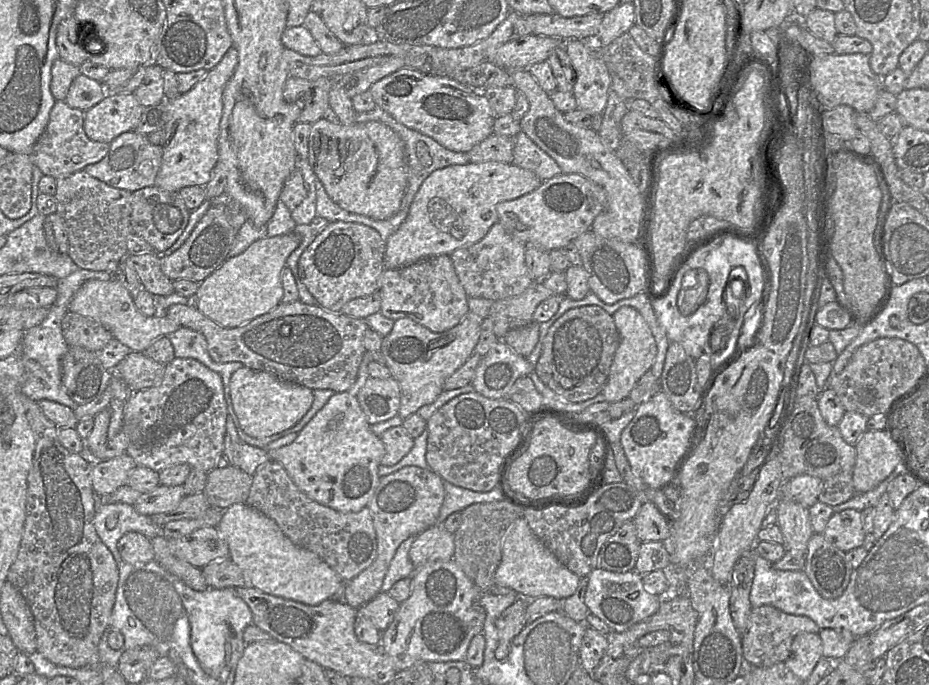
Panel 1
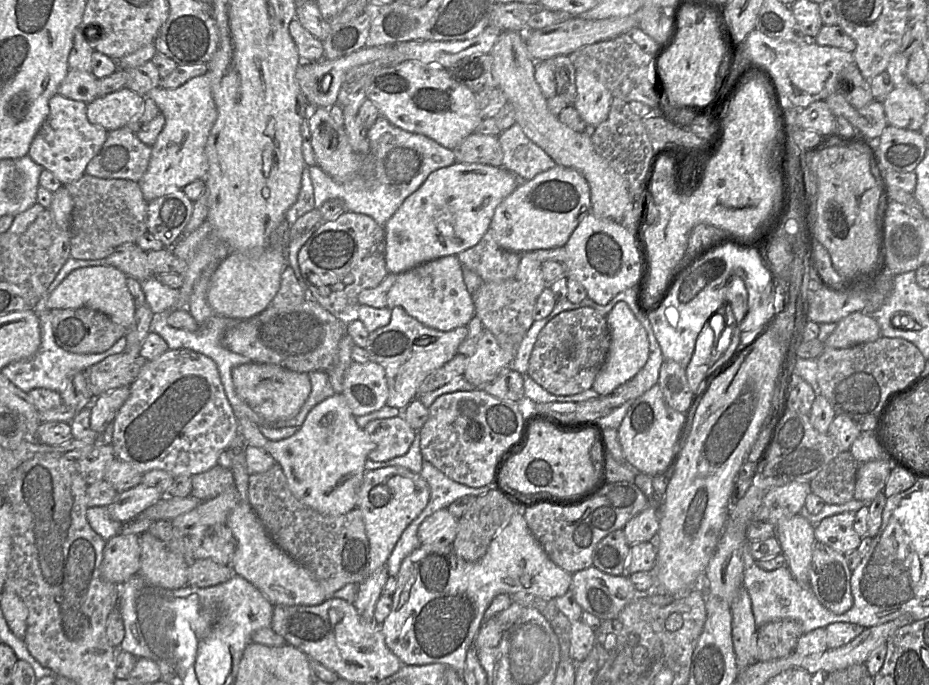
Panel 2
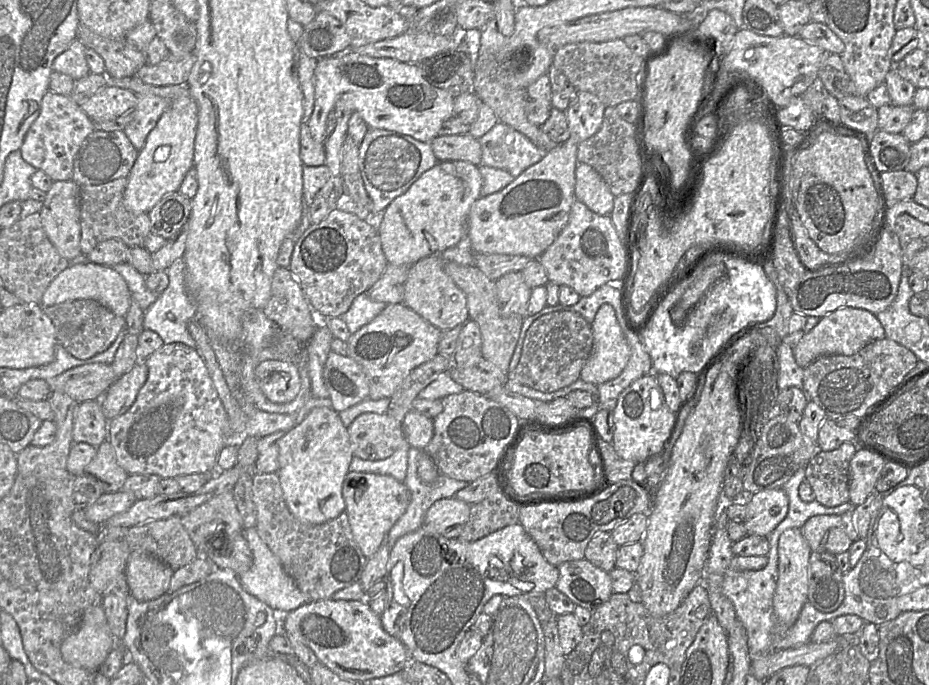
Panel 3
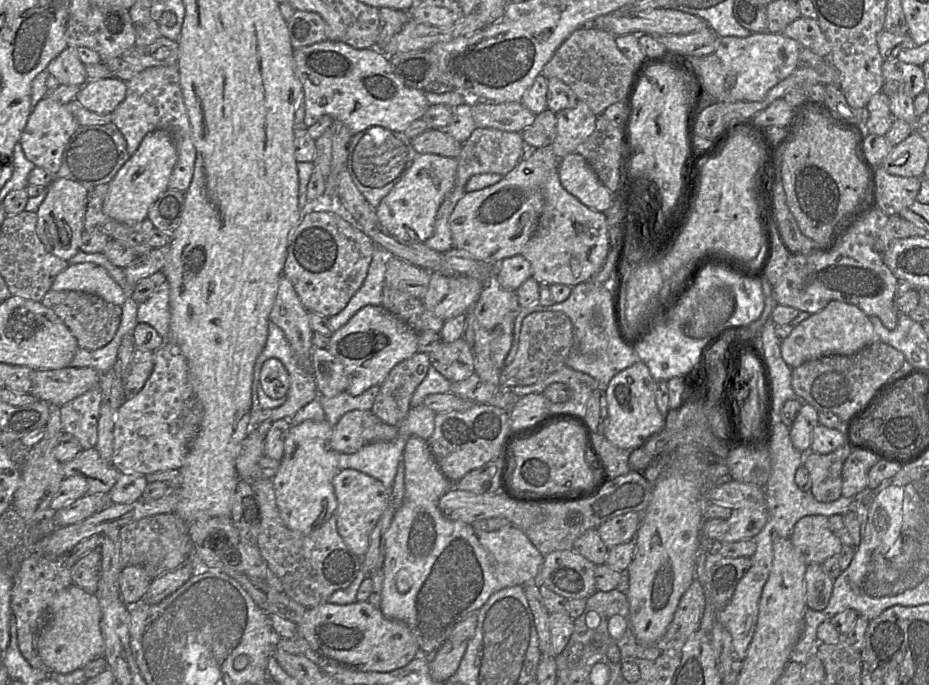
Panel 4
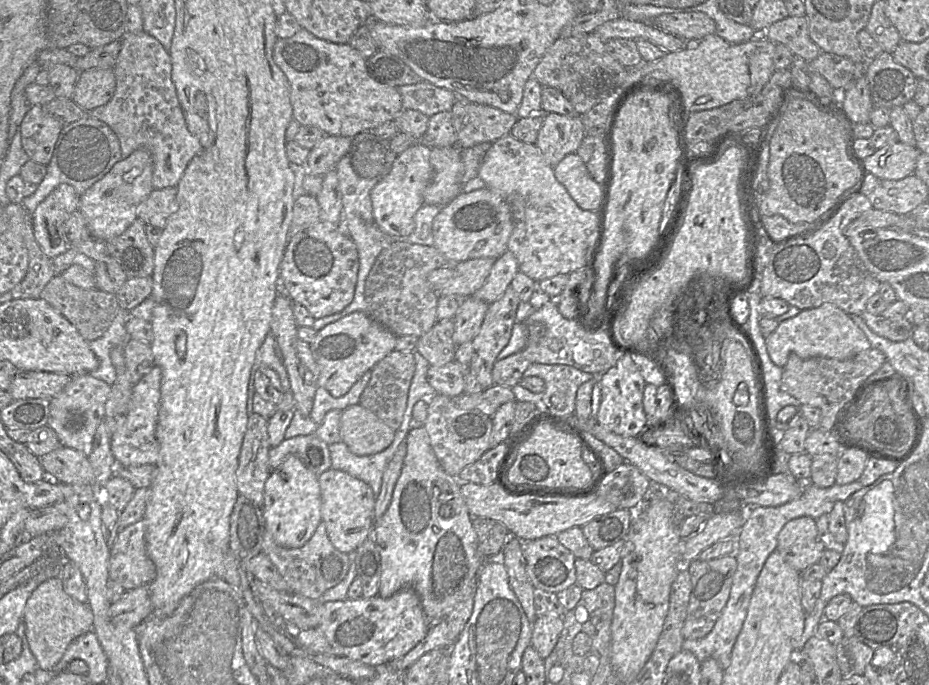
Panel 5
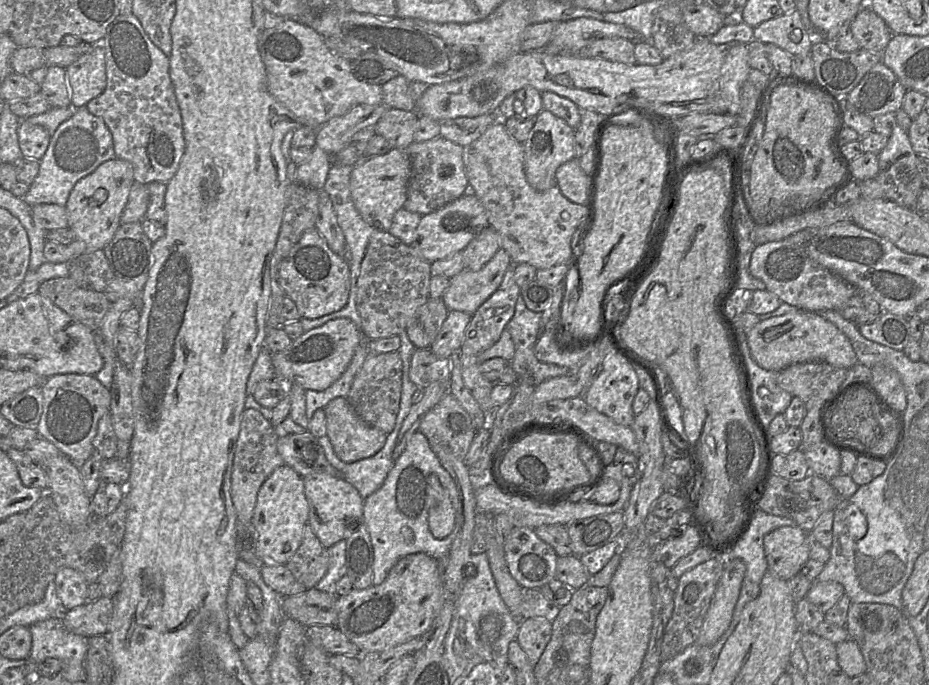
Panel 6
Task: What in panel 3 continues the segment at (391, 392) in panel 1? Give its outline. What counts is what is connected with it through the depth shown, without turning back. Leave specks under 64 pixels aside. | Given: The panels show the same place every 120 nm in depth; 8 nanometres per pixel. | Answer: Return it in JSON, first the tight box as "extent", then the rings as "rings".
{"extent":[323,351,369,412],"rings":[[[330,351],[323,370],[332,408],[341,412],[369,398],[369,383],[362,367],[349,356]]]}

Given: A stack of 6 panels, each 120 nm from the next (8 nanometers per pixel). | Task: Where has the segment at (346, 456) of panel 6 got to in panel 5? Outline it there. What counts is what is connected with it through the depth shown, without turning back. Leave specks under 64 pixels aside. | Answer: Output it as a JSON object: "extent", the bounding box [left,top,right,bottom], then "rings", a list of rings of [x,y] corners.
{"extent":[340,404,395,456],"rings":[[[356,404],[342,410],[340,435],[342,442],[352,453],[366,456],[381,452],[390,446],[395,430],[373,412]]]}

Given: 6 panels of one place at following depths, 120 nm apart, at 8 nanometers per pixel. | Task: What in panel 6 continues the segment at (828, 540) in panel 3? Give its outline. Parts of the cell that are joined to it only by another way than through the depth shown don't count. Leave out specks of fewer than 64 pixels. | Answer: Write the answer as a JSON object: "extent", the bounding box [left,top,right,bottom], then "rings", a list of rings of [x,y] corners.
{"extent":[763,525,809,580],"rings":[[[797,525],[782,526],[763,539],[767,571],[789,580],[809,559],[808,534]]]}

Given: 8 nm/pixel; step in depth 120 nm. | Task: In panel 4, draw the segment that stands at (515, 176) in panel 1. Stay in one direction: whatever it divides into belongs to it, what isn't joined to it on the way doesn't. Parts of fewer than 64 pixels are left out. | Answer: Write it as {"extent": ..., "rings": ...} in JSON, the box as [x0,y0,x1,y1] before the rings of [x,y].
{"extent":[375,153,457,243],"rings":[[[418,153],[412,166],[375,209],[381,225],[397,240],[424,243],[432,236],[437,211],[455,184],[457,159]]]}

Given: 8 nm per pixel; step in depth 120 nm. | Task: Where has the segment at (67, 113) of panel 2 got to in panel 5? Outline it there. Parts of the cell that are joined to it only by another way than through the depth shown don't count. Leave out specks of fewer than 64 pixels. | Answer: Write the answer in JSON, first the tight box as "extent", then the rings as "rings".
{"extent":[20,105,64,165],"rings":[[[42,105],[31,106],[20,125],[21,144],[30,160],[48,165],[64,124],[47,114]]]}

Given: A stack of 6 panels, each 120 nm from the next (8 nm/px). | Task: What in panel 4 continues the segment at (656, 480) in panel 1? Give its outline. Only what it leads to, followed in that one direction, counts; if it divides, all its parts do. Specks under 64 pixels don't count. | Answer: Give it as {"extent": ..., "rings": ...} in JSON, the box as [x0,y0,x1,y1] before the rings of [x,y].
{"extent":[604,361,665,451],"rings":[[[637,361],[616,374],[606,388],[605,396],[608,418],[604,437],[614,446],[632,451],[664,427],[665,415],[656,404],[656,380],[642,361]]]}

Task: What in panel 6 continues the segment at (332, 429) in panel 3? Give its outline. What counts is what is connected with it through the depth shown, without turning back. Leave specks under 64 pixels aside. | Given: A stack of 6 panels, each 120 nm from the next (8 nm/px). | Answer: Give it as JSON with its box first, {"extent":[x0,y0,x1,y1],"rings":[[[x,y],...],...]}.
{"extent":[251,464,308,565],"rings":[[[286,464],[278,467],[262,484],[251,519],[256,536],[256,554],[261,564],[285,565],[302,543],[308,518],[303,477]]]}

